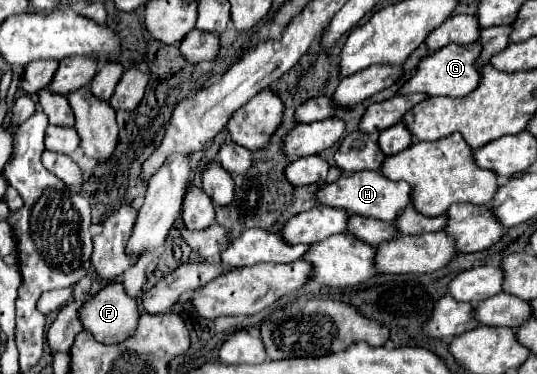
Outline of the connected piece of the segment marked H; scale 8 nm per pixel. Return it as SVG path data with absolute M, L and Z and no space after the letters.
M359 171L353 175L341 175L337 181L323 185L317 191L317 199L329 207L343 207L353 215L395 221L397 215L411 203L411 185L405 181L389 181L379 171Z

